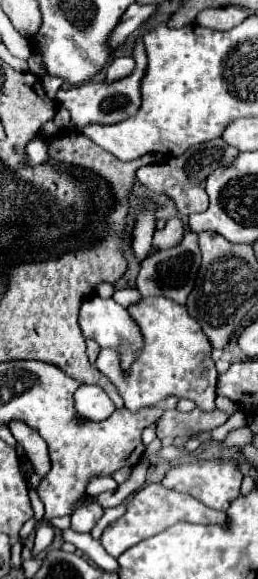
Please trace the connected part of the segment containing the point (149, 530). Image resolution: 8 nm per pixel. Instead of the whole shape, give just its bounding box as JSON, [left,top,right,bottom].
[99,484,229,558]

